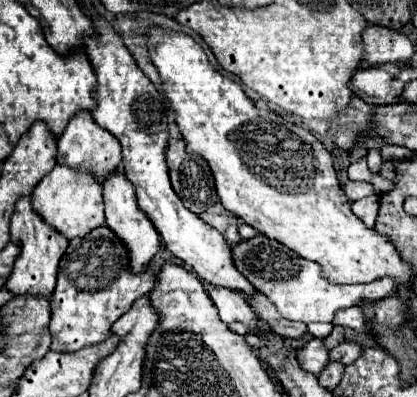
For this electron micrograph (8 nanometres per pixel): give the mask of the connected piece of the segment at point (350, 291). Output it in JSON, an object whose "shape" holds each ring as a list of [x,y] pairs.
{"shape":[[[255,236],[251,240],[241,240],[233,248],[233,262],[239,268],[239,272],[259,290],[263,292],[277,312],[287,320],[299,320],[299,322],[333,322],[337,310],[361,304],[361,302],[379,302],[391,294],[399,292],[399,284],[395,278],[377,278],[369,284],[333,284],[323,278],[323,270],[317,262],[299,258],[293,250],[289,250],[285,244]]]}

